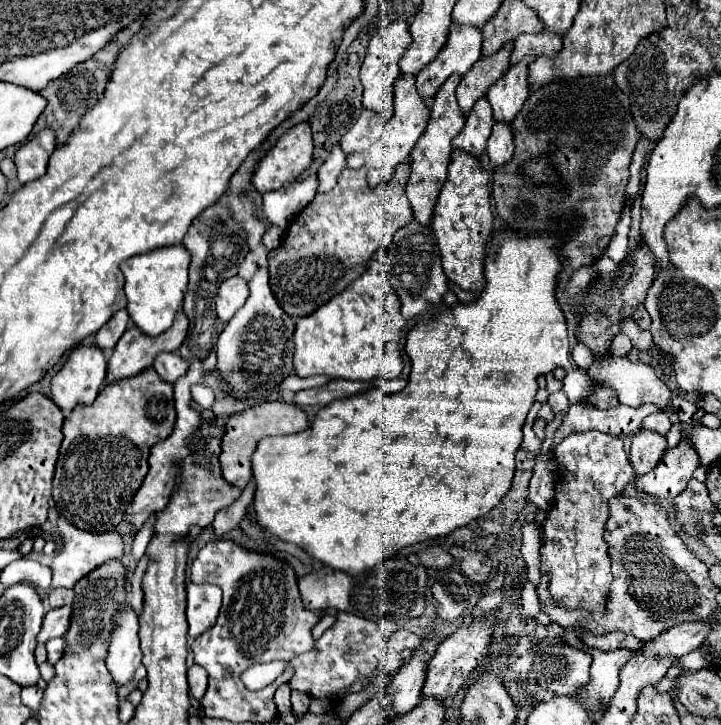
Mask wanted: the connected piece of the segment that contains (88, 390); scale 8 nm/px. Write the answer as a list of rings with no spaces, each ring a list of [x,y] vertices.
[[[78,345],[66,365],[52,377],[52,401],[68,415],[76,405],[92,405],[106,379],[106,357],[98,347]]]

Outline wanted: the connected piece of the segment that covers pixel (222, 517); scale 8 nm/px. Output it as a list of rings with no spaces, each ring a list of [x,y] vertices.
[[[248,483],[240,495],[240,499],[236,503],[232,503],[230,507],[226,509],[220,509],[212,521],[212,527],[214,527],[214,533],[216,537],[224,537],[226,533],[230,533],[234,527],[238,527],[240,519],[244,517],[246,513],[246,507],[252,503],[254,499],[254,483]]]

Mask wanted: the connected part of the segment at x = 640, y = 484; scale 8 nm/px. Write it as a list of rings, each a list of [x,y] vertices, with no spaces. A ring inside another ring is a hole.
[[[682,439],[678,447],[664,453],[650,473],[636,477],[636,489],[658,499],[672,499],[686,489],[698,463],[696,451]]]

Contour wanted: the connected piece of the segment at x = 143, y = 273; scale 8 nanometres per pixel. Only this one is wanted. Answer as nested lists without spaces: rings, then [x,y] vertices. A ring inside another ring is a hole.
[[[184,245],[162,247],[158,251],[150,251],[144,255],[130,257],[122,263],[122,273],[126,277],[124,293],[128,299],[128,315],[144,331],[144,335],[162,335],[168,327],[172,327],[176,313],[182,307],[187,292],[188,263],[190,255]]]

